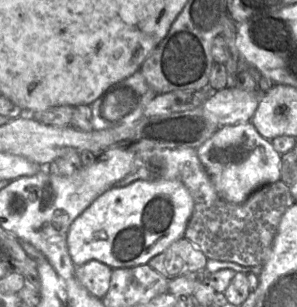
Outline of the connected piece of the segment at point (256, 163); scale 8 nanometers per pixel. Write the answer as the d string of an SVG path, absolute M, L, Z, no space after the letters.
M245 122L235 125L229 126L222 126L214 133L214 135L205 141L197 150L197 156L202 163L203 167L205 168L206 172L208 173L217 193L227 202L233 204L240 204L245 201L255 190L259 189L260 187L274 183L280 180L280 173L281 173L281 155L276 152L271 144L270 140L263 138L256 128L252 125L251 122Z

